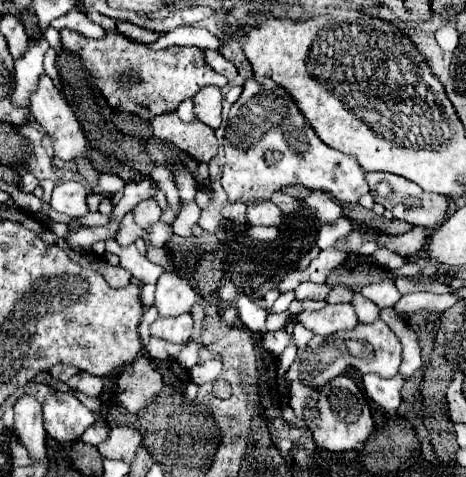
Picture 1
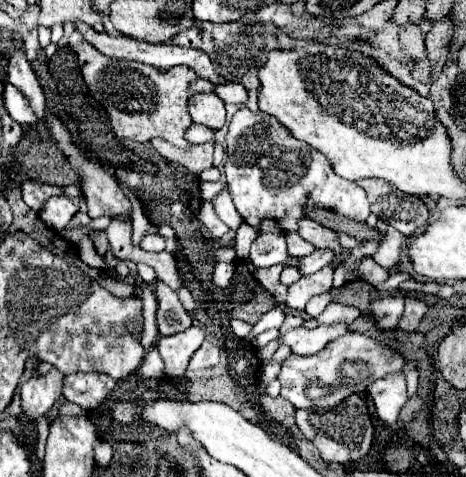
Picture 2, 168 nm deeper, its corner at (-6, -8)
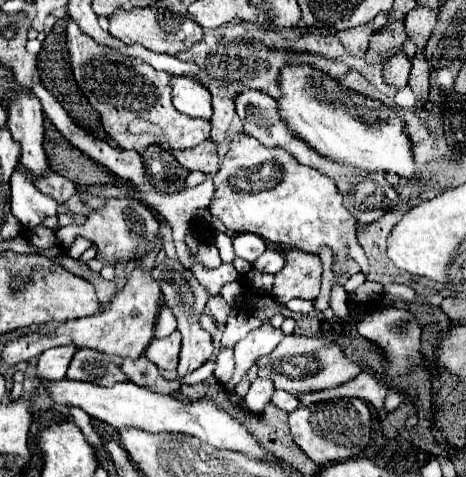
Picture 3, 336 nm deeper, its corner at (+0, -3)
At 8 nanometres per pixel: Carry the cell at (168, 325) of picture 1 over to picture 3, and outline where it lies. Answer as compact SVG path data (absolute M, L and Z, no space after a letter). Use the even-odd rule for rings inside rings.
M175 331L169 337L153 339L145 351L145 357L159 369L177 369L181 351L181 333Z

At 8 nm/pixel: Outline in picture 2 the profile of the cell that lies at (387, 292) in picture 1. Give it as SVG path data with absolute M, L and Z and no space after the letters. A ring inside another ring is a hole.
M401 296L381 298L381 300L371 302L371 308L373 308L377 328L379 330L391 330L391 328L395 328L399 316L403 314L403 298Z

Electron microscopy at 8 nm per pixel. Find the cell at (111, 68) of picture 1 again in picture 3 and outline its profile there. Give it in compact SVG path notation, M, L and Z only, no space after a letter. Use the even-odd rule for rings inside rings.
M73 19L67 21L67 49L71 59L71 69L77 85L89 99L89 103L101 113L101 123L111 139L121 149L137 149L137 135L127 131L133 119L145 119L157 125L171 149L189 149L209 139L211 123L205 119L193 119L175 111L171 103L171 75L165 71L155 71L141 59L125 57L115 49L97 45L87 37Z

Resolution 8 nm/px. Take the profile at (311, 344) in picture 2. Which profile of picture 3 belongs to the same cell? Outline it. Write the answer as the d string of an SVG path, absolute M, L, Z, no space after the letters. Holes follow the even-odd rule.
M263 323L259 329L251 331L245 339L241 339L235 345L235 373L233 379L229 381L229 389L235 387L235 383L239 383L239 379L243 377L243 373L263 355L269 355L281 341L283 341L285 333L277 327L273 327L271 323Z

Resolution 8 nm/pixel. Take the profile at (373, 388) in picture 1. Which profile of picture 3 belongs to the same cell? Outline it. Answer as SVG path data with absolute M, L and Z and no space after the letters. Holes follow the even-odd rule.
M363 371L361 375L357 375L357 379L335 387L333 391L323 391L323 393L313 393L313 395L301 395L299 401L303 405L311 405L317 401L327 401L333 397L357 397L365 403L369 403L371 407L375 407L377 413L385 411L385 397L389 395L389 385L377 381L377 377L369 371Z

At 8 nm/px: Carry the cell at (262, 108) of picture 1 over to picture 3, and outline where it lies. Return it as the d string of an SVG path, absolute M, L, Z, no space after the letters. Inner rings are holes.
M237 133L213 181L215 197L209 209L227 229L235 233L251 231L269 243L297 247L309 253L317 253L319 245L329 245L335 253L335 273L347 271L347 257L353 257L361 265L361 271L367 273L369 261L363 247L357 243L357 221L343 203L345 195L337 189L333 179L313 167L301 165L283 147L265 147L255 137Z

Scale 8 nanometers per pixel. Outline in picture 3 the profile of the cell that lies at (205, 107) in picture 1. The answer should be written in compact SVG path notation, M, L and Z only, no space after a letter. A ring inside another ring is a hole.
M173 77L173 105L179 113L189 117L211 119L211 93L193 79Z

